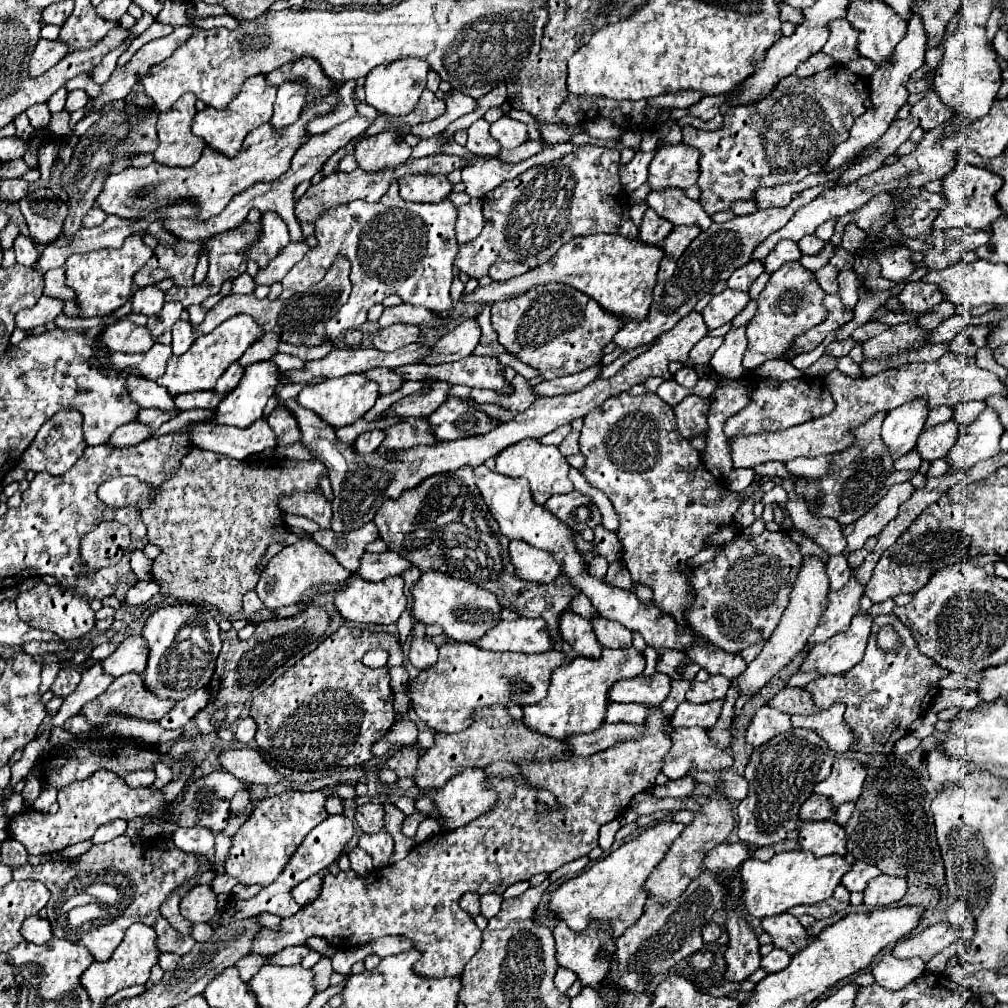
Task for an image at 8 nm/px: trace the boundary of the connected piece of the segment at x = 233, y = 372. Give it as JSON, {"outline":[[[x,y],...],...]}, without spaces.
{"outline":[[[233,362],[233,364],[231,364],[227,370],[225,370],[225,374],[223,374],[223,376],[217,380],[215,392],[227,394],[227,390],[231,392],[233,388],[237,388],[237,384],[239,384],[239,380],[241,380],[243,372],[245,372],[245,366],[241,366],[239,362]]]}

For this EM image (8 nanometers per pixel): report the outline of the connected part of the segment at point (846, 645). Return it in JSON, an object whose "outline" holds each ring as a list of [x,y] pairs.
{"outline":[[[857,614],[851,620],[851,626],[845,634],[843,632],[835,634],[833,638],[811,646],[799,670],[801,672],[817,670],[821,674],[841,674],[851,670],[863,658],[871,626],[873,626],[871,616]]]}

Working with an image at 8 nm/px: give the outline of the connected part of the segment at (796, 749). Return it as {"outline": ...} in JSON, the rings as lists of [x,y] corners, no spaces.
{"outline":[[[793,728],[755,748],[745,768],[749,796],[737,808],[739,840],[755,848],[773,846],[785,840],[789,832],[797,830],[799,808],[813,794],[813,788],[831,774],[833,758],[835,756],[829,752],[825,740],[817,732],[805,728]]]}

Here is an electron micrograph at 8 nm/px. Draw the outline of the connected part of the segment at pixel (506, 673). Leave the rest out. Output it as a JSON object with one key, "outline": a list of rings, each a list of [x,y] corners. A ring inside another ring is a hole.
{"outline":[[[449,642],[439,648],[439,668],[429,674],[421,674],[408,690],[413,708],[431,730],[435,732],[459,732],[471,722],[471,714],[483,706],[503,704],[515,700],[515,704],[535,704],[547,696],[551,672],[565,664],[567,656],[559,650],[547,650],[541,654],[499,654],[477,648],[469,642]],[[423,704],[429,704],[423,708]]]}

